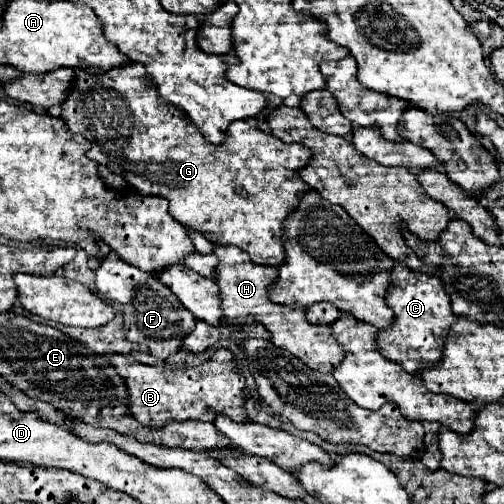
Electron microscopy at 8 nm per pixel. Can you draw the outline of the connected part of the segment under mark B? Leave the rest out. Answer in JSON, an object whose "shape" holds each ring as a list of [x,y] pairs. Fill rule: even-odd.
{"shape":[[[217,349],[213,359],[205,361],[203,365],[181,369],[171,367],[169,363],[163,365],[125,365],[117,355],[111,357],[111,363],[115,365],[117,373],[127,381],[129,389],[129,411],[131,415],[145,427],[165,427],[169,421],[187,421],[187,419],[199,419],[203,413],[213,411],[217,415],[227,415],[237,423],[247,423],[249,417],[245,413],[245,377],[241,375],[235,355],[227,349]]]}

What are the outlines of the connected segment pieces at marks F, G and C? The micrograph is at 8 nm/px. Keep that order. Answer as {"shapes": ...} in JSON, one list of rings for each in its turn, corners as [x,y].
{"shapes":[[[[109,255],[107,259],[97,263],[97,289],[101,295],[117,301],[125,311],[125,331],[127,339],[143,345],[155,359],[165,361],[169,355],[183,349],[183,339],[195,329],[195,317],[181,307],[181,301],[173,295],[173,291],[155,279],[155,273],[139,271],[137,267],[115,259]]],[[[131,63],[107,73],[77,69],[77,87],[73,87],[73,95],[69,95],[61,107],[61,119],[67,123],[69,131],[95,143],[89,149],[89,159],[121,175],[139,195],[165,197],[171,205],[173,219],[181,225],[201,231],[205,239],[217,245],[235,245],[243,249],[259,265],[279,267],[285,263],[281,241],[285,229],[283,221],[299,207],[299,193],[311,191],[299,175],[311,159],[311,151],[307,147],[299,143],[285,145],[277,137],[253,129],[245,121],[231,125],[229,137],[221,147],[211,145],[181,109],[159,99],[157,87],[141,63]]],[[[409,271],[407,281],[393,285],[387,291],[387,303],[395,311],[395,321],[389,329],[379,331],[379,347],[381,353],[399,363],[407,373],[425,371],[433,367],[443,357],[445,337],[449,327],[455,323],[455,315],[451,311],[451,297],[445,293],[445,287],[439,277],[429,277],[417,271]]]]}

